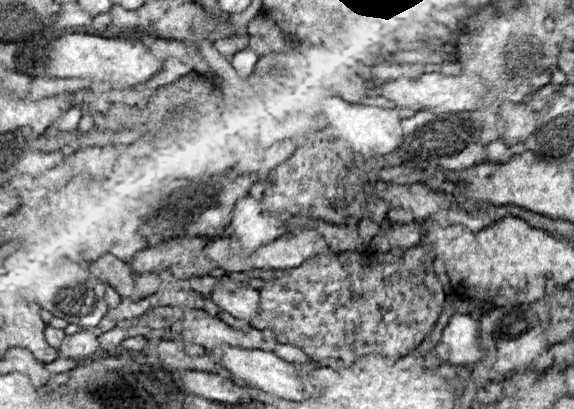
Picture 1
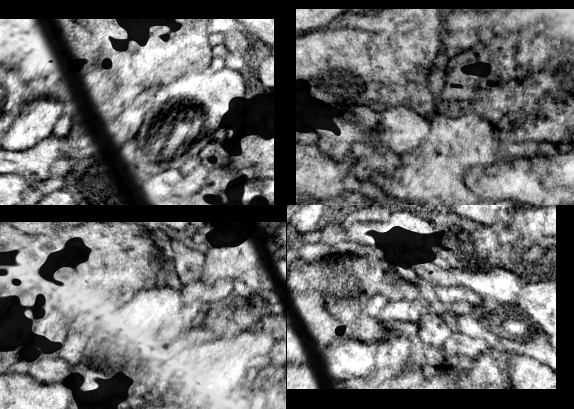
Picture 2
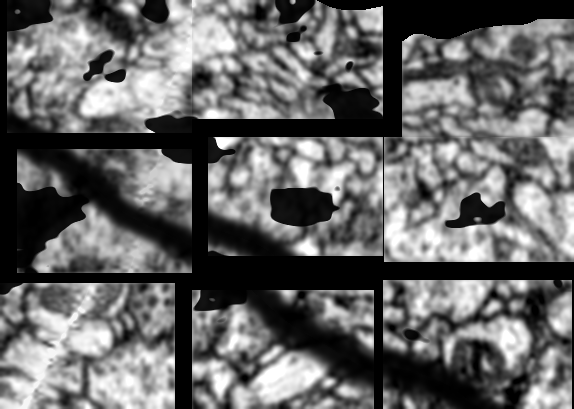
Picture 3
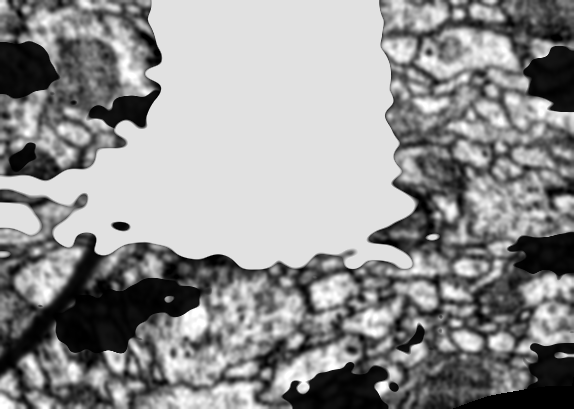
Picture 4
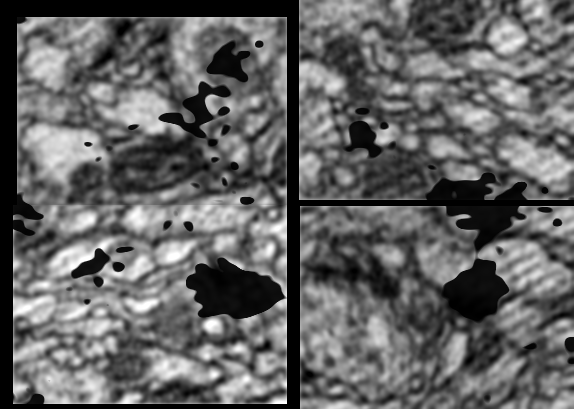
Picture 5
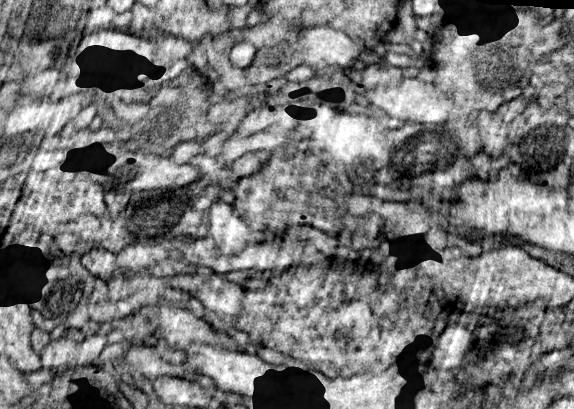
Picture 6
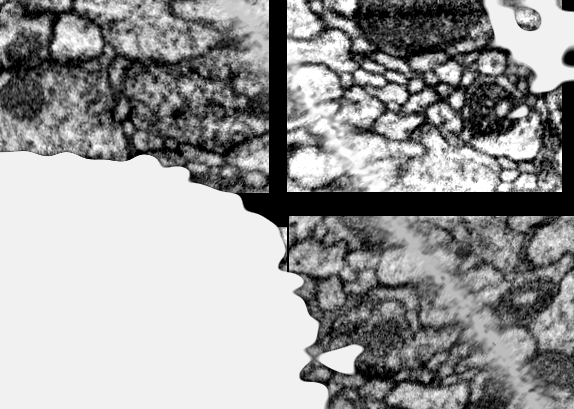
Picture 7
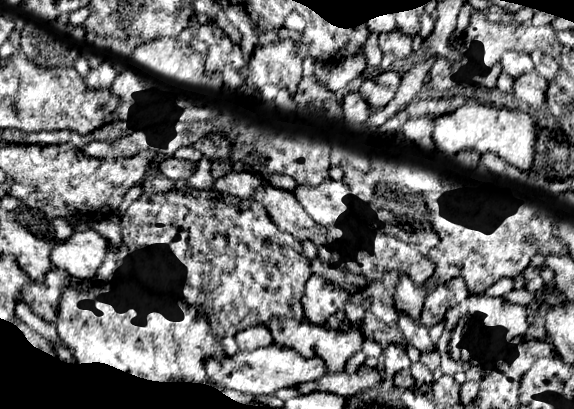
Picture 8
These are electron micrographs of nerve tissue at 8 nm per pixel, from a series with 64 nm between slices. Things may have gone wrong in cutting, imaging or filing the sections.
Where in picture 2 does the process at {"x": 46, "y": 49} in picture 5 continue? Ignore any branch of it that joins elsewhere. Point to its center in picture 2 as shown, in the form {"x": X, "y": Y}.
{"x": 235, "y": 260}

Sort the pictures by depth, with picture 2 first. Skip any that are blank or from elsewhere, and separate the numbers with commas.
2, 7, 3, 8, 1, 6, 4, 5

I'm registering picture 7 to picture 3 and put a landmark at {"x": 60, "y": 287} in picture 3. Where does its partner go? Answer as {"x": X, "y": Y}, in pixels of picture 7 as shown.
{"x": 29, "y": 71}

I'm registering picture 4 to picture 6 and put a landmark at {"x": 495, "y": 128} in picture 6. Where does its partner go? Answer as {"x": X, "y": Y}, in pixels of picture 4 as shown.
{"x": 87, "y": 154}

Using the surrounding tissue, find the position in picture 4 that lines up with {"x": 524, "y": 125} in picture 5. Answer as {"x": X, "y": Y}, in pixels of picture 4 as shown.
{"x": 332, "y": 325}

